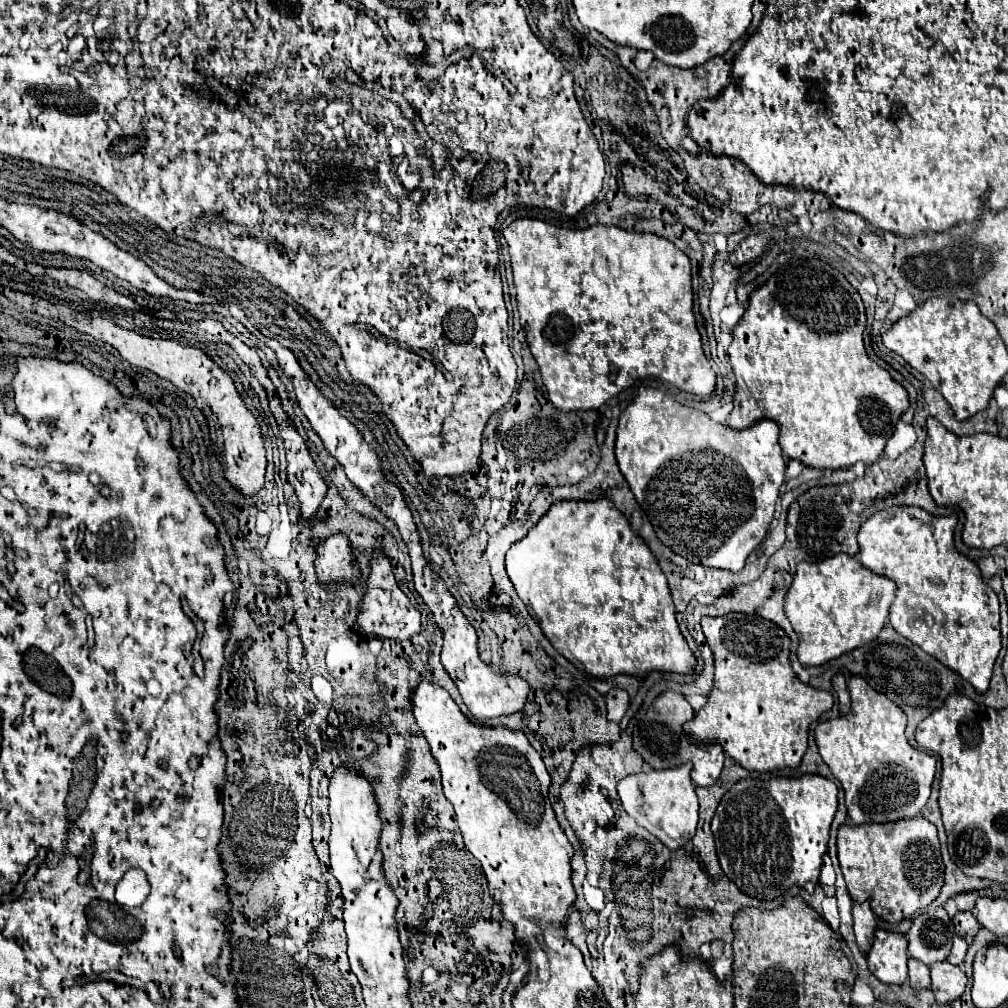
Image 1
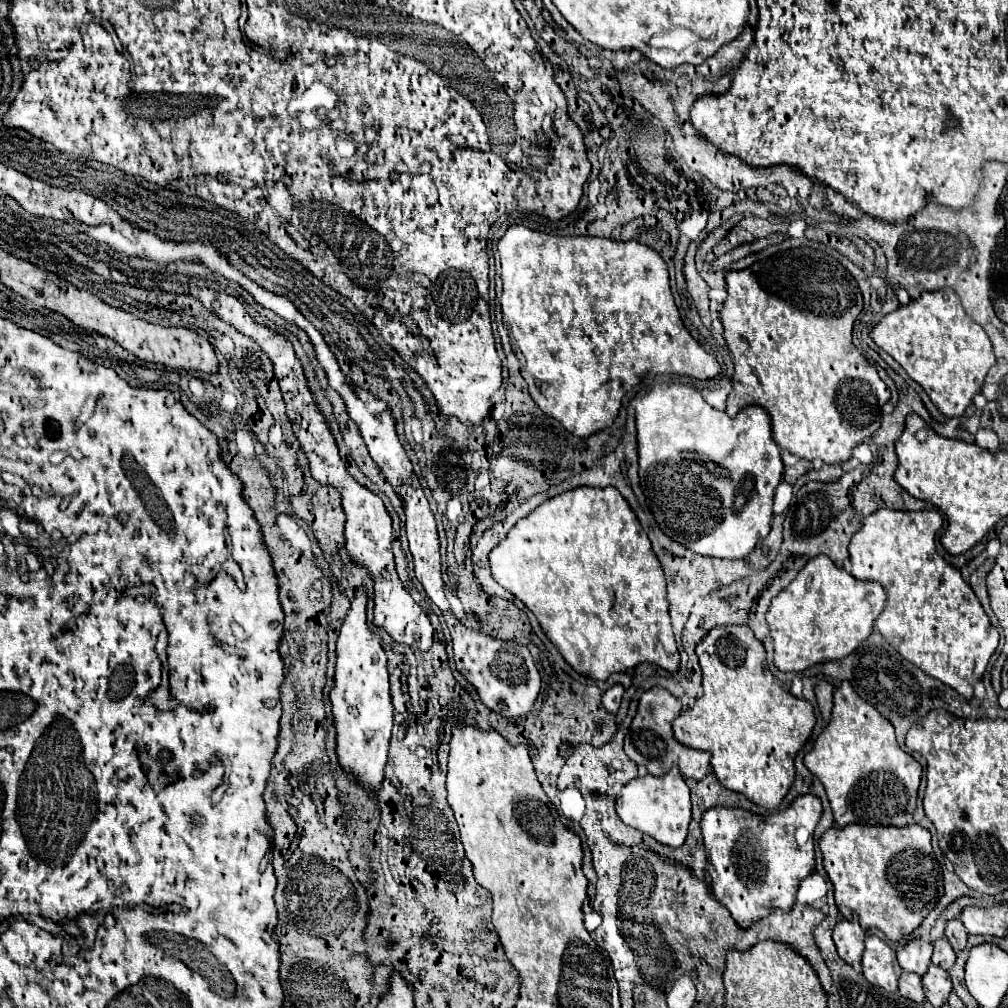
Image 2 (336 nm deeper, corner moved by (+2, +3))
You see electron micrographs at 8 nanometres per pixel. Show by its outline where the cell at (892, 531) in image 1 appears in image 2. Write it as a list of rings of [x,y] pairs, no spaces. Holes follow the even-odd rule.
[[[878,509],[864,519],[860,531],[852,537],[848,551],[852,559],[852,575],[858,579],[880,581],[888,593],[886,607],[876,619],[876,629],[884,639],[888,639],[904,659],[920,667],[926,675],[950,685],[970,701],[974,683],[982,679],[986,665],[998,647],[998,631],[992,627],[978,597],[962,579],[960,571],[936,553],[936,535],[942,526],[943,518],[936,511]]]

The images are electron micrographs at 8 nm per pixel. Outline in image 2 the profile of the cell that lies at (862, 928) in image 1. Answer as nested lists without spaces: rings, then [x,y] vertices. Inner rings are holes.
[[[856,915],[852,919],[842,919],[836,923],[834,943],[836,943],[838,955],[848,965],[860,963],[862,953],[864,953],[864,937],[866,937],[866,931],[860,927]]]

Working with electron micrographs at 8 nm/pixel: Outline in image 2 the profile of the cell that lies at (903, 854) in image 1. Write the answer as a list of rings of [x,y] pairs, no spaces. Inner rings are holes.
[[[852,823],[842,829],[832,827],[822,835],[820,849],[824,855],[824,869],[834,885],[834,897],[840,913],[844,917],[856,913],[864,929],[876,927],[890,941],[900,941],[904,935],[912,933],[922,923],[922,919],[934,909],[934,905],[944,893],[942,869],[936,855],[932,855],[934,849],[930,845],[930,831],[916,823],[906,827],[884,827],[884,825],[861,823]]]

